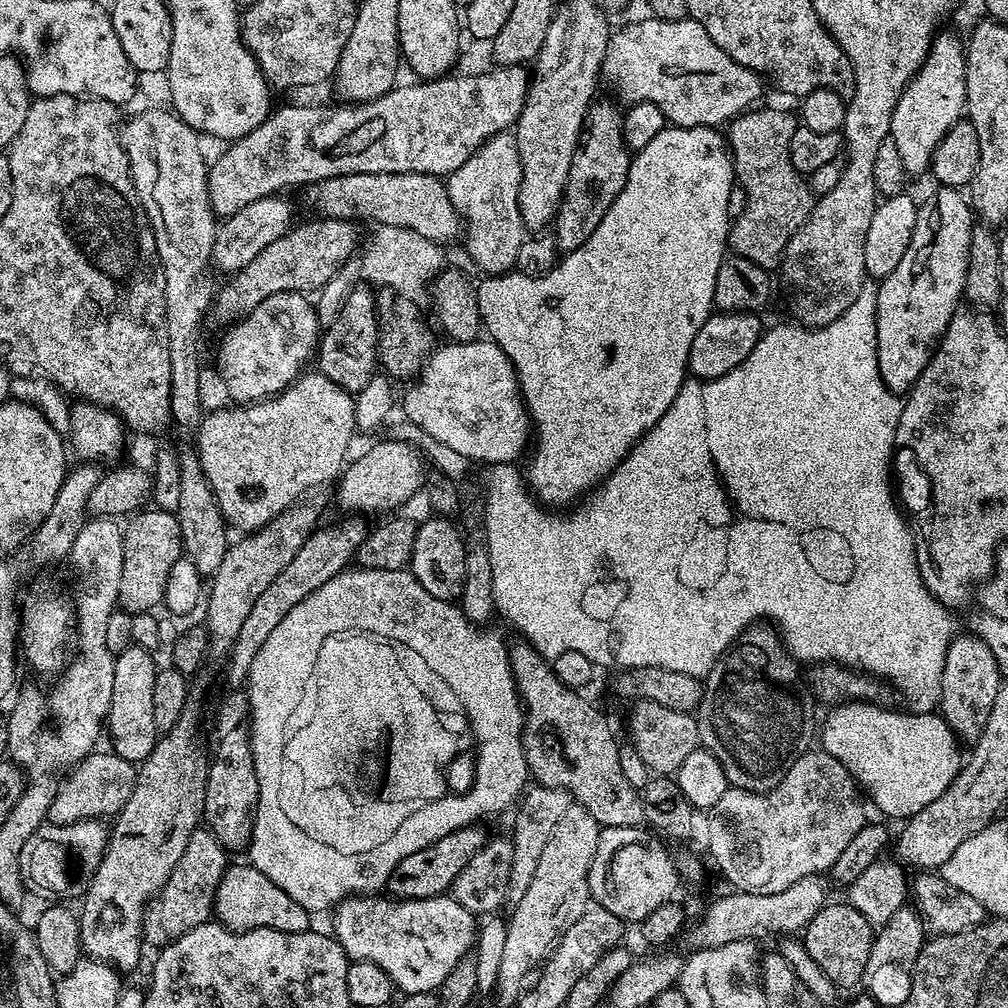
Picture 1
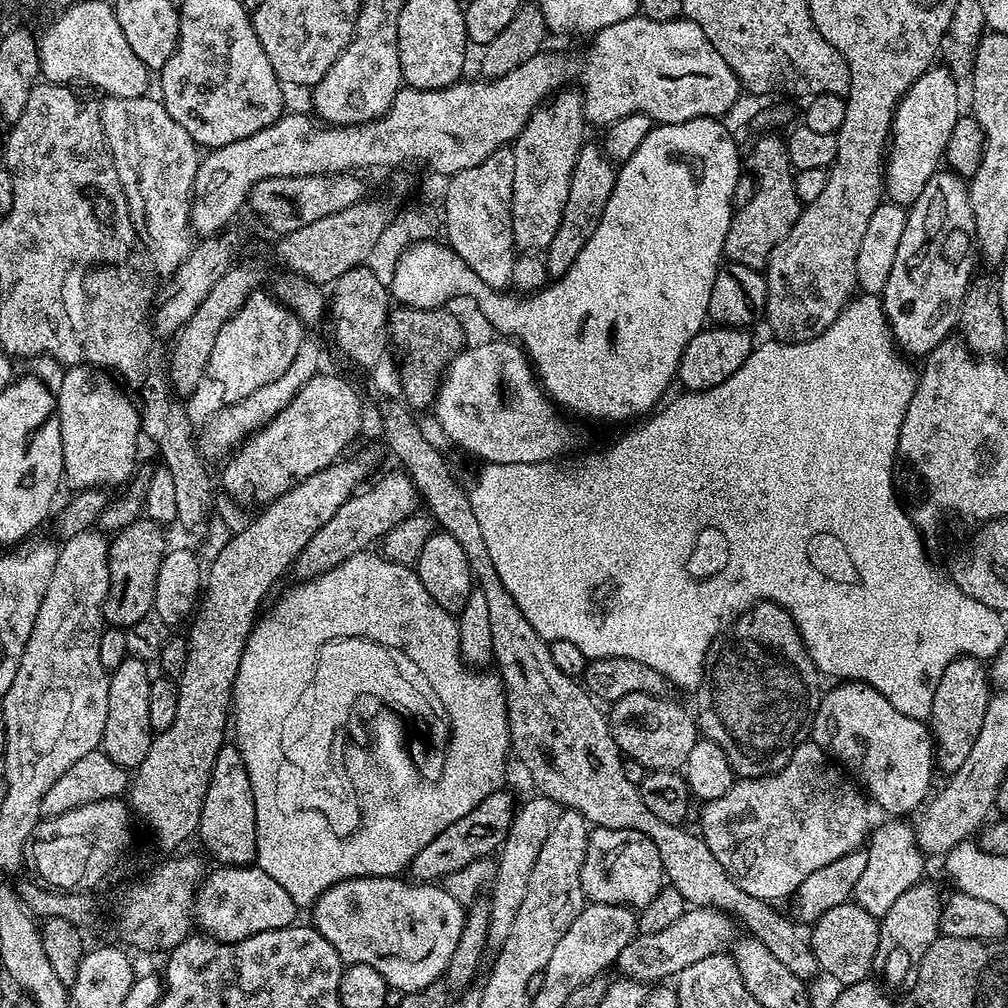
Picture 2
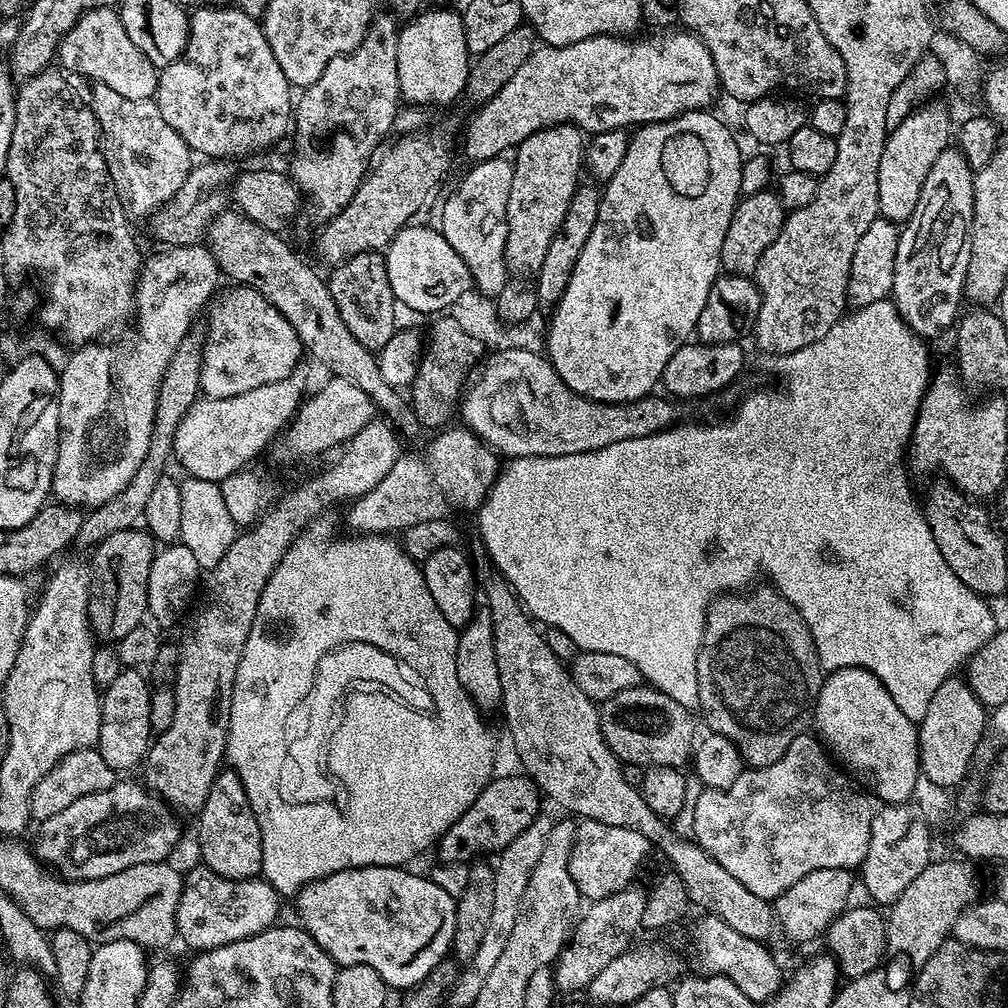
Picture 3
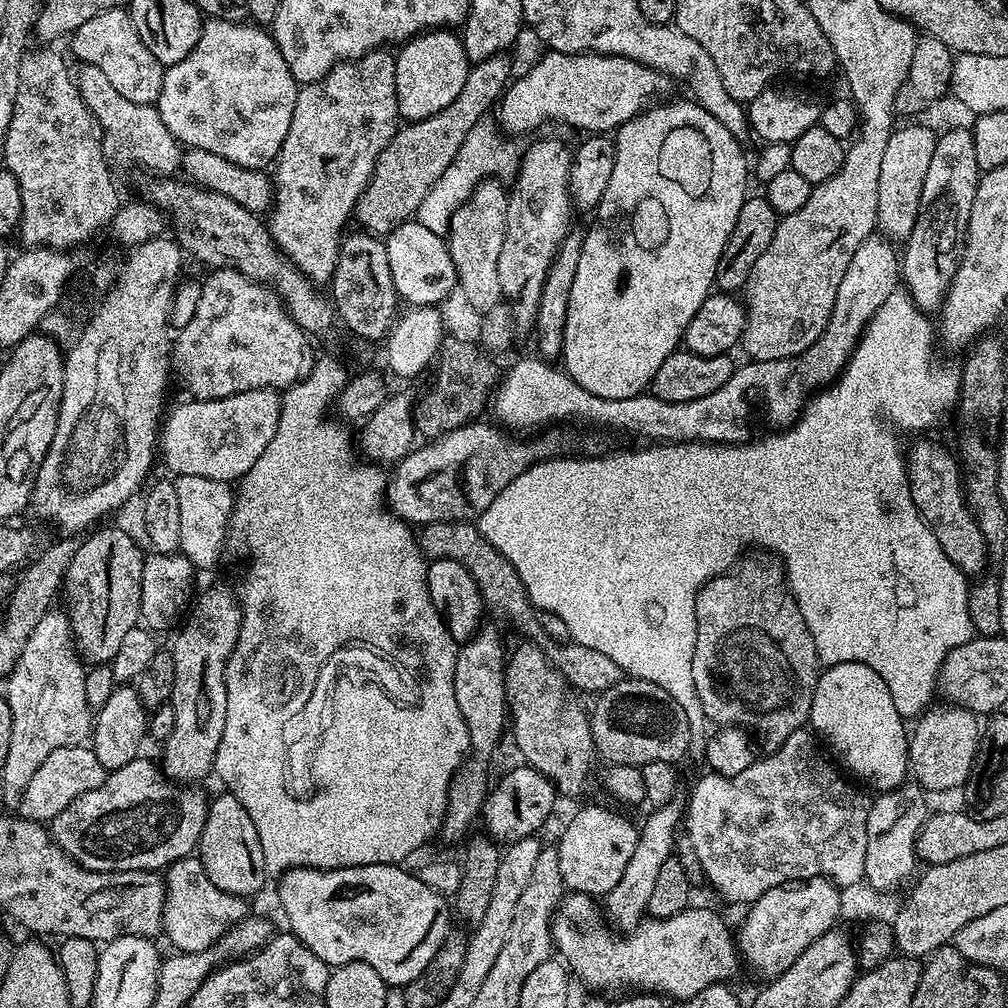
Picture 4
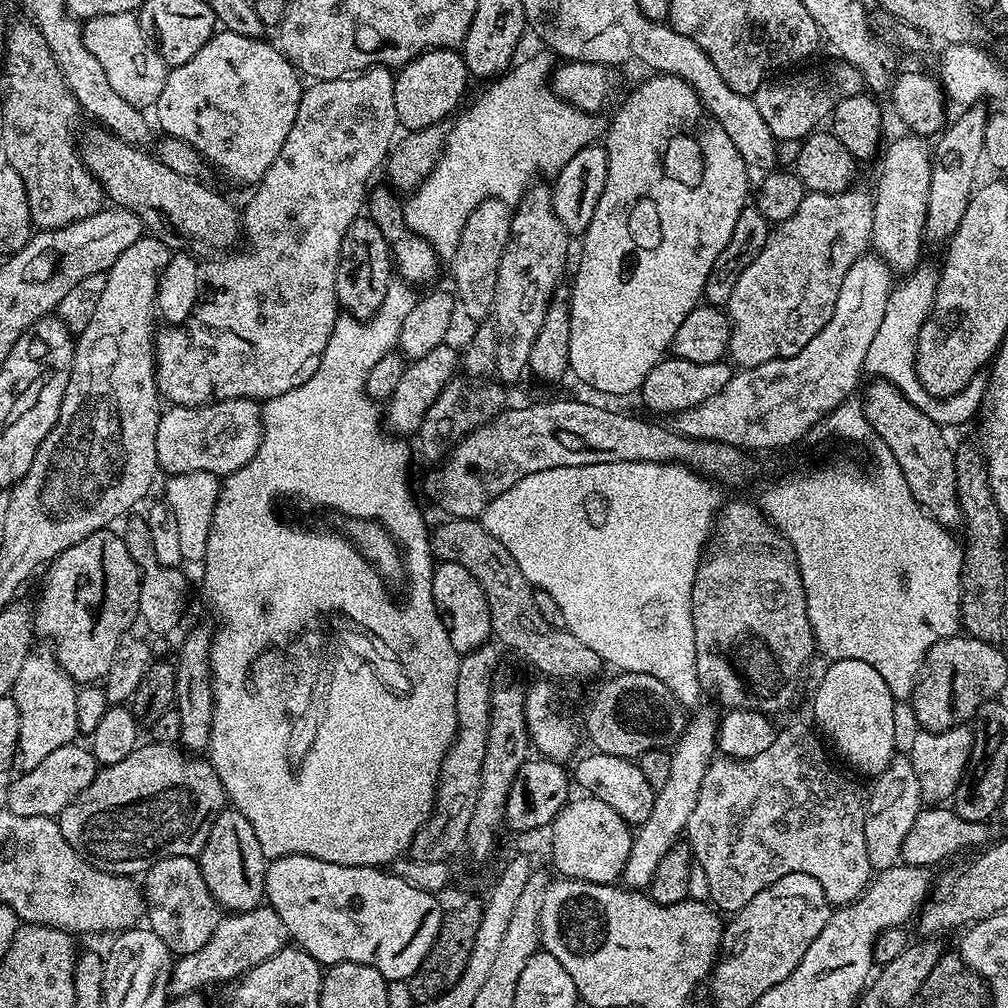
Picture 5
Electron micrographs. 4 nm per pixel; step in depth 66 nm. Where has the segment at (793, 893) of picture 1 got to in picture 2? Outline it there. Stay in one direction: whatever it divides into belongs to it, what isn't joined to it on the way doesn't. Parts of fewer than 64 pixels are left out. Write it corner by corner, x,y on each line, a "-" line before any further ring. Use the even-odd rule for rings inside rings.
688,908
673,925
655,934
638,934
619,954
616,968
623,977
631,977
643,984
658,984
664,978
677,977
687,966
702,958
717,955
735,937
733,917
716,908

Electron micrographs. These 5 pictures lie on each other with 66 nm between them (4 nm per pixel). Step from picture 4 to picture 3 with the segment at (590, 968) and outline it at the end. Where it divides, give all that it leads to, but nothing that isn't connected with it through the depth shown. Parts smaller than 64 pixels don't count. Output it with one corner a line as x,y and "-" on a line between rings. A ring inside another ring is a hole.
704,914
701,917
692,932
696,964
700,967
697,969
704,974
730,978
730,982
734,982
734,986
738,986
738,990
742,990
753,1005
760,1006
771,1000
782,987
782,975
775,958
768,953
769,945
738,934
738,930
726,926
726,922
716,916

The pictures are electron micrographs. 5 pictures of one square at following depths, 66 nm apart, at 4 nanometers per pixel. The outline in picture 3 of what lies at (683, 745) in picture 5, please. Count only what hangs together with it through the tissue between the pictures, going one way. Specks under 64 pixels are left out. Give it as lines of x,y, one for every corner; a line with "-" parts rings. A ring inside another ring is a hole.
629,886
623,888
618,894
610,894
601,900
591,901
583,909
578,923
573,927
569,935
567,944
560,949
559,957
554,965
557,993
583,993
588,984
614,958
617,958
618,955
633,946
634,941
637,939
637,937
635,938
636,932
641,931
642,910
646,910
645,889
636,887

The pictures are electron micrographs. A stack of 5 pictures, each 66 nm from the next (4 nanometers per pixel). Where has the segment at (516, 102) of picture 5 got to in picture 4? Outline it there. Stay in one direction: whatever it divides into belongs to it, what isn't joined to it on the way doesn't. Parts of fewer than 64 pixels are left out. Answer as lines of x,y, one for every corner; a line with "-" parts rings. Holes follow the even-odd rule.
478,123
466,133
454,162
450,162
450,166
446,166
442,178
438,178
438,182
434,182
434,186
430,186
430,194
426,194
426,198
422,198
422,206
418,206
415,212
415,219
420,221
422,226
429,227
434,234
443,238
447,237
448,223
458,210
458,206
462,206
470,199
473,190
482,181
489,178
505,178
504,176
515,177
516,169
520,166
521,153
518,148
516,152
514,145
507,144
496,133
497,125
495,123
493,123
494,125
488,123

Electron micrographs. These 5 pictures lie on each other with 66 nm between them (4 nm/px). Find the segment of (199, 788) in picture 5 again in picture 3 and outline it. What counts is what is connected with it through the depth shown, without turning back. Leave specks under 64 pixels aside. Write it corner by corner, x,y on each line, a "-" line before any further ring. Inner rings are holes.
128,778
117,779
110,790
86,794
78,802
66,806
62,814
39,821
34,851
49,869
55,870
66,880
93,880
118,874
130,866
146,862
164,862
180,840
180,824
177,813
169,808
159,796
153,794
143,783
135,784

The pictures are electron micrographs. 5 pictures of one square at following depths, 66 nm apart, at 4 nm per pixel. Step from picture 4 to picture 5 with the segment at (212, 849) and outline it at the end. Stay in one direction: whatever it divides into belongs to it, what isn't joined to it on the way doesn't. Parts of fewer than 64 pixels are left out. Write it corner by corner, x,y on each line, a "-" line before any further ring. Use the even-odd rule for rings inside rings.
228,806
218,814
198,859
202,878
206,878
206,886
221,909
229,913
245,912
265,903
264,879
269,861
262,854
262,845
258,842
258,834
254,834
254,826
250,826
238,809

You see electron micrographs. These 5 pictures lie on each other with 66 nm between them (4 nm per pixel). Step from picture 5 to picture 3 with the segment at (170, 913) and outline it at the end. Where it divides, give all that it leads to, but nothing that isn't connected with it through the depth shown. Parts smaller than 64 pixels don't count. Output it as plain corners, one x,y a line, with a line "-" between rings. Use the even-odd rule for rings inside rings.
203,866
185,871
183,878
176,911
176,934
196,952
209,952
212,948
257,936
277,923
282,897
263,878
231,880

